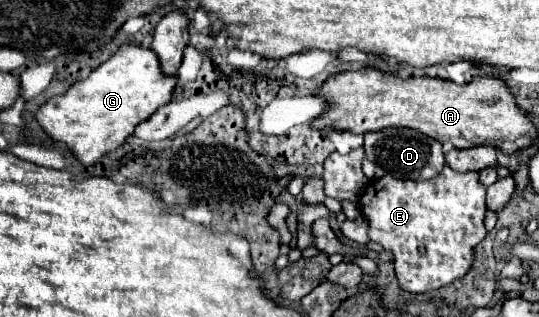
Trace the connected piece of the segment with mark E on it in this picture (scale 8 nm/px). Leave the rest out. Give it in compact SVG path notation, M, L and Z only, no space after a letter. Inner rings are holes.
M447 164L443 172L431 180L399 180L391 174L385 174L383 178L369 182L367 190L360 197L361 212L369 222L369 238L379 242L385 250L393 252L393 266L401 290L431 292L467 274L471 260L475 260L475 248L487 236L485 194L487 186L479 180L477 172L455 172ZM419 246L425 246L425 256L419 254Z

